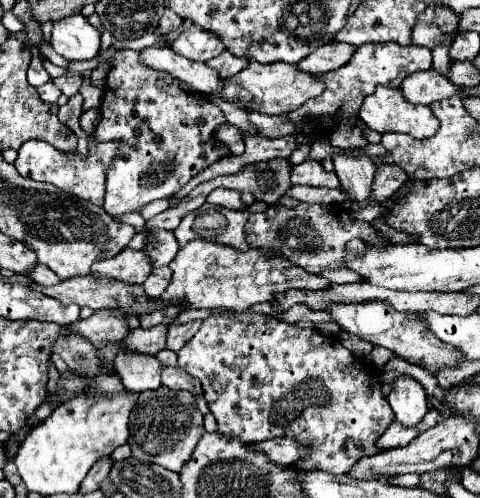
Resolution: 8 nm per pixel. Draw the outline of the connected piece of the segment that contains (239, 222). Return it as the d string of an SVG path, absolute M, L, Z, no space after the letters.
M204 203L198 211L188 213L180 221L174 233L180 245L186 245L188 241L194 241L194 239L206 239L206 241L224 243L240 251L246 251L248 249L248 243L244 239L246 219L252 211L262 211L262 209L264 209L262 203L254 203L238 211Z

